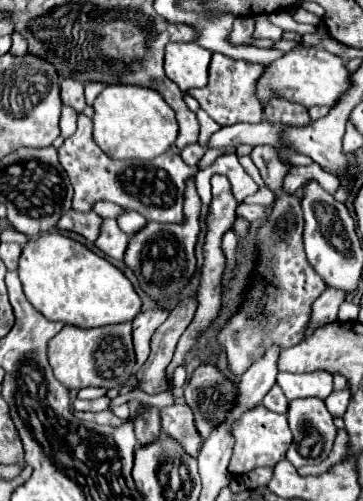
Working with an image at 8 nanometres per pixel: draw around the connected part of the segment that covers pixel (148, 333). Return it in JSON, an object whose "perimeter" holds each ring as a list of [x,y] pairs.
{"perimeter":[[[152,308],[148,312],[142,312],[138,314],[134,320],[132,320],[132,326],[134,326],[134,351],[136,357],[136,366],[140,368],[146,358],[150,356],[150,338],[154,334],[154,330],[166,320],[168,312],[162,310],[162,308]]]}

